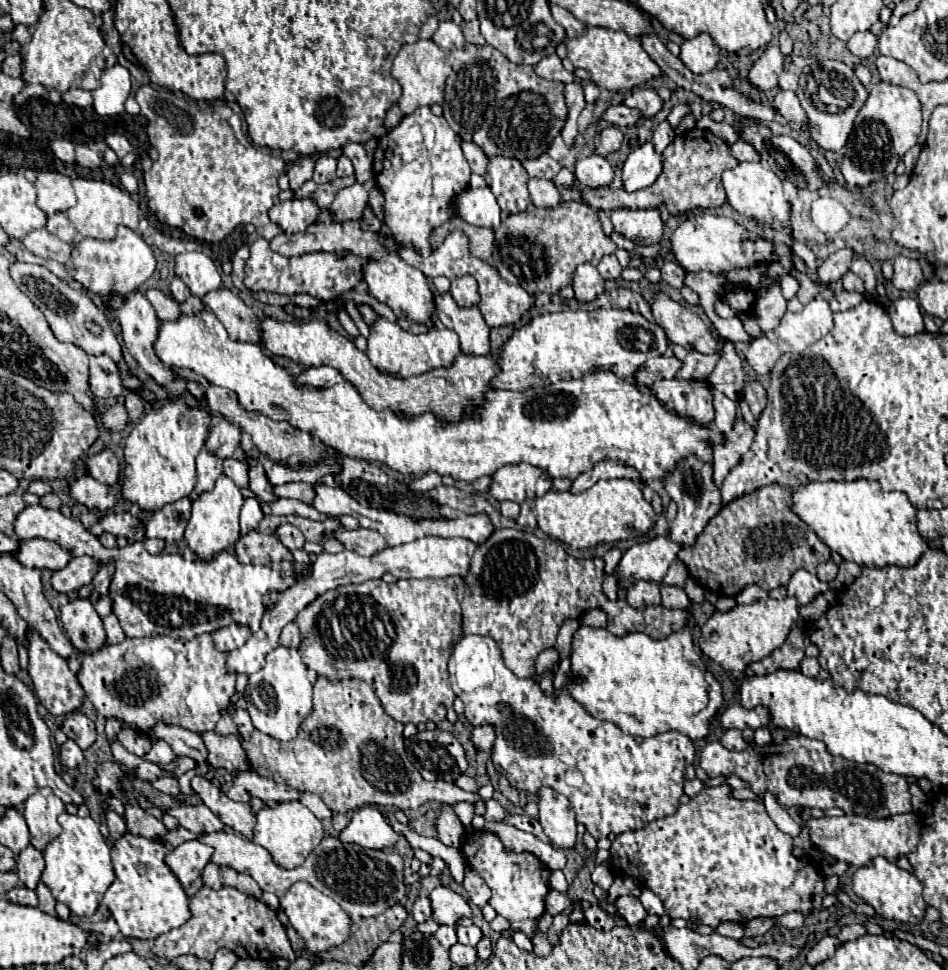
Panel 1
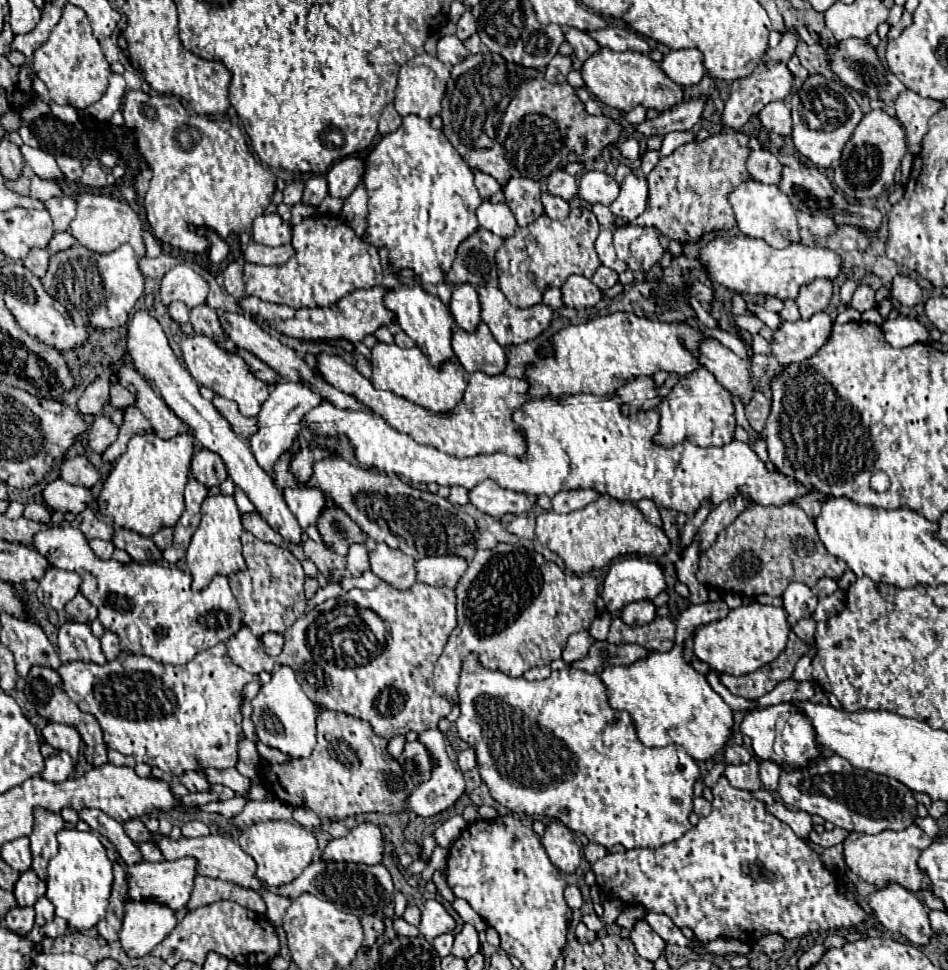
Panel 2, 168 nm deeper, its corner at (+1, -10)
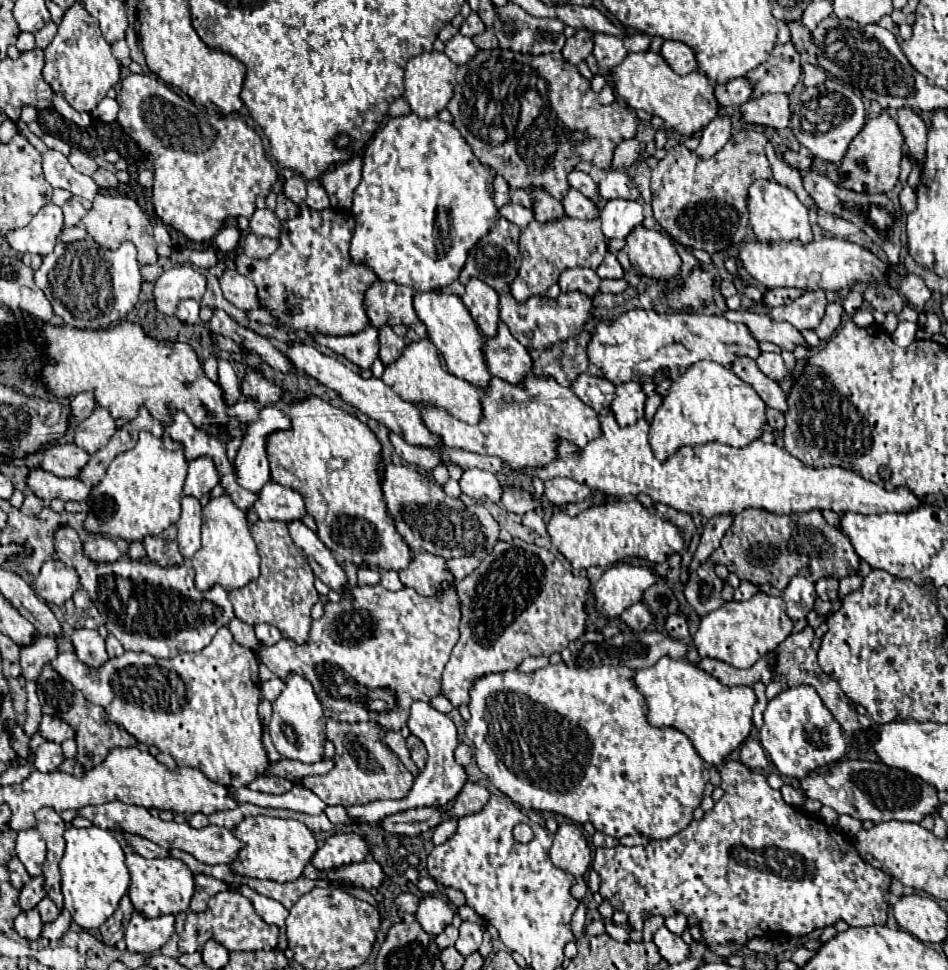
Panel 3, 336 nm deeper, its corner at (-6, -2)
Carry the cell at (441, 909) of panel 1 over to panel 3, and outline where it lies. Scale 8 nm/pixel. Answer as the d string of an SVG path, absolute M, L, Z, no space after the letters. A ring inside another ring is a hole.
M423 896L419 902L419 908L415 912L415 920L421 924L421 928L427 934L441 934L445 930L445 926L451 924L453 920L453 912L447 906L447 902L443 902L437 896Z

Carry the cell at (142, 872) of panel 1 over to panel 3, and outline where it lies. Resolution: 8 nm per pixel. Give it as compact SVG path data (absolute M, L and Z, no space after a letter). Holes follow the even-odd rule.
M133 914L125 930L127 950L139 954L161 950L169 942L171 934L175 932L173 922L175 922L173 916L159 916L149 920L141 914Z

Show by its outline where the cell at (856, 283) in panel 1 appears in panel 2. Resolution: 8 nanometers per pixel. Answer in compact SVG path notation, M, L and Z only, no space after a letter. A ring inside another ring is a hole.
M860 284L860 286L856 288L856 292L854 292L852 300L850 300L850 306L852 306L852 308L856 308L858 312L866 312L866 310L874 308L874 306L876 306L874 290L872 290L870 286L866 286L866 284Z

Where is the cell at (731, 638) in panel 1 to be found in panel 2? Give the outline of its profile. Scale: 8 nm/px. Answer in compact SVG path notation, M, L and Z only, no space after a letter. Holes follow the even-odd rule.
M752 602L748 606L740 606L728 612L726 618L716 620L714 624L706 624L696 628L694 632L694 654L716 668L718 672L742 676L750 674L764 664L770 664L780 656L788 642L790 626L788 626L788 612L784 608L764 606L758 602Z

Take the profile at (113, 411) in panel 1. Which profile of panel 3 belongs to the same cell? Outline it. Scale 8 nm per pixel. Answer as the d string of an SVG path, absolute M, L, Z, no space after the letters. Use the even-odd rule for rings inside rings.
M95 408L89 418L85 418L77 428L75 428L75 438L73 442L81 448L85 448L89 454L105 448L109 438L115 432L115 420L105 408Z

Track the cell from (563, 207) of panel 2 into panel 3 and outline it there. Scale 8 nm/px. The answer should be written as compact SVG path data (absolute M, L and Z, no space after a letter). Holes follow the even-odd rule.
M571 188L567 192L567 196L563 198L563 208L565 214L571 218L579 218L579 220L593 220L599 216L599 208L593 200L589 200L587 196L583 196L579 190Z

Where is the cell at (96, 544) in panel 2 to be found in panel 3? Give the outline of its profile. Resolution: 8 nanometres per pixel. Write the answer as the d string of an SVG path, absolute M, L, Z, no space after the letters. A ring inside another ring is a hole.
M99 536L95 540L85 542L83 554L91 562L99 562L99 564L103 564L103 562L115 562L115 560L121 558L121 552L117 550L117 546L109 538L105 538L105 536Z

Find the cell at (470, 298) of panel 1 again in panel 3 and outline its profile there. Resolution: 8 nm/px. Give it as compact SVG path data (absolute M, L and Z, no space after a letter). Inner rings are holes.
M477 278L469 280L465 288L467 292L461 296L461 300L471 312L475 324L479 326L483 336L495 336L499 326L499 294Z

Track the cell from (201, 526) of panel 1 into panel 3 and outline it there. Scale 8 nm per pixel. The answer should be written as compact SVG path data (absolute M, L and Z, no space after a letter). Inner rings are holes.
M219 496L209 500L203 508L203 524L201 524L201 548L193 556L195 570L195 586L205 592L215 584L223 586L227 592L235 588L247 586L251 580L259 578L259 554L253 538L249 534L249 526L245 524L245 512L241 512L229 496Z

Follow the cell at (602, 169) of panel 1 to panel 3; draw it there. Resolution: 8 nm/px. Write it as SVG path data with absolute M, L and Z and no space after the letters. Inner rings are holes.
M609 170L607 178L599 182L599 196L603 200L639 200L639 190L625 172Z

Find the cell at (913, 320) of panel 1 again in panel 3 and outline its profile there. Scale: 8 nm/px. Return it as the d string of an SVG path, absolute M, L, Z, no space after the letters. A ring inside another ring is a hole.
M901 320L899 326L897 326L897 330L891 334L891 338L893 338L893 342L897 346L909 346L915 340L915 332L917 332L917 324Z

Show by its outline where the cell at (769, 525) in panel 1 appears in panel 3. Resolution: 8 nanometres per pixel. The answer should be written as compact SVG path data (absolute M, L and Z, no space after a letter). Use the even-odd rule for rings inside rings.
M747 508L733 518L731 528L721 540L721 546L709 558L713 564L725 564L729 572L751 584L771 584L777 590L785 590L795 574L803 574L807 580L833 576L837 580L859 572L861 558L853 550L849 538L825 522L819 510L779 516L759 508Z

